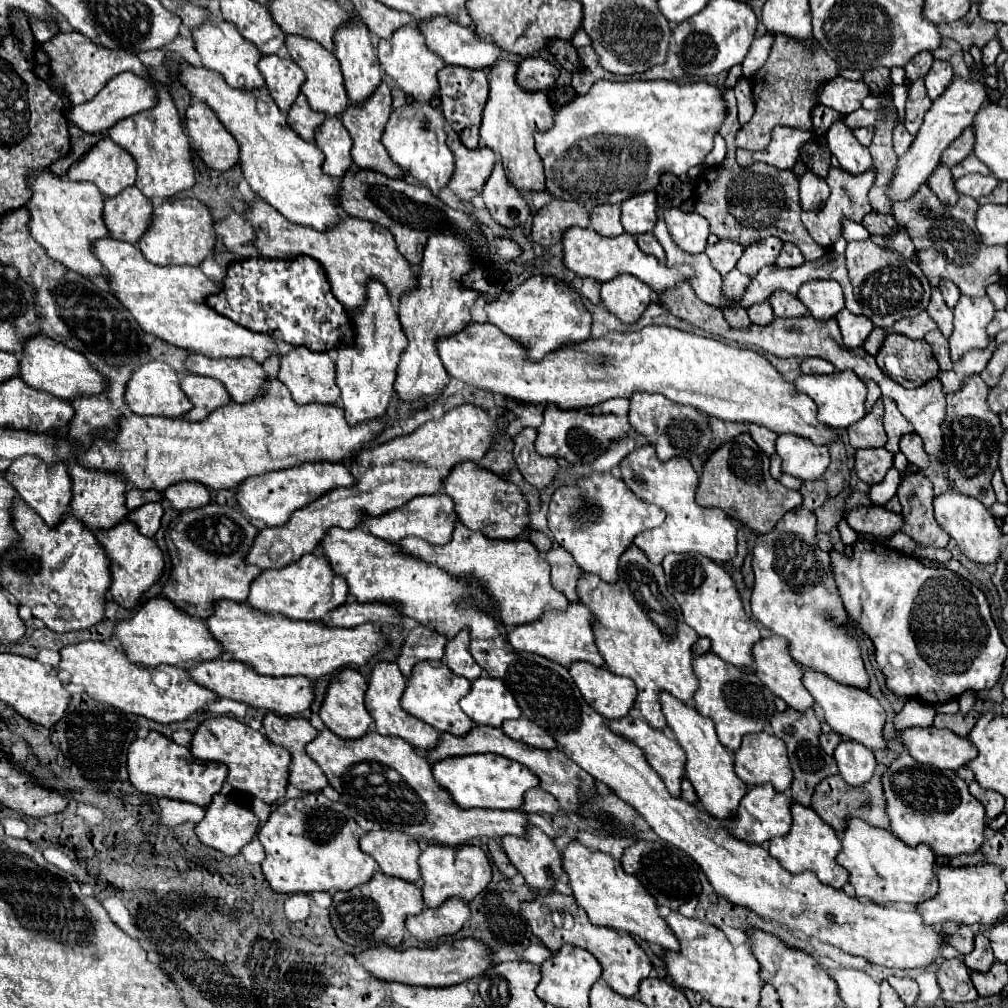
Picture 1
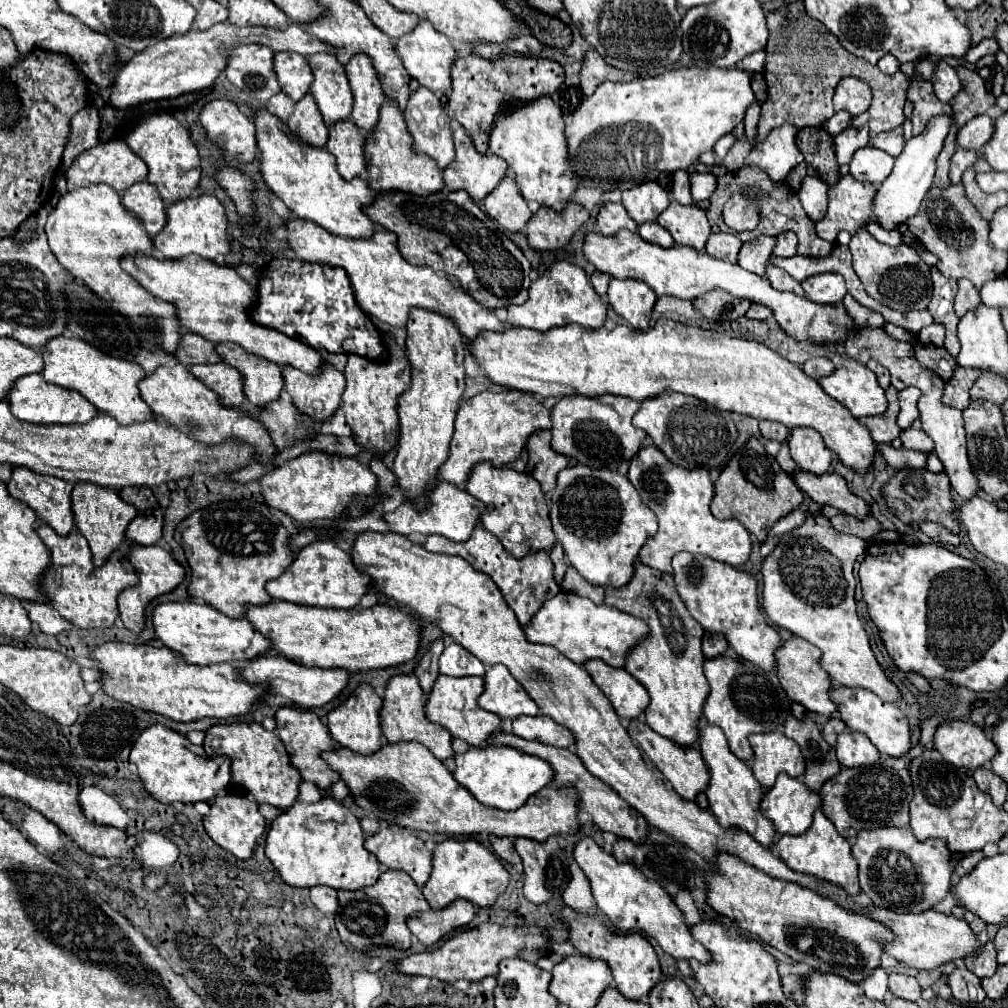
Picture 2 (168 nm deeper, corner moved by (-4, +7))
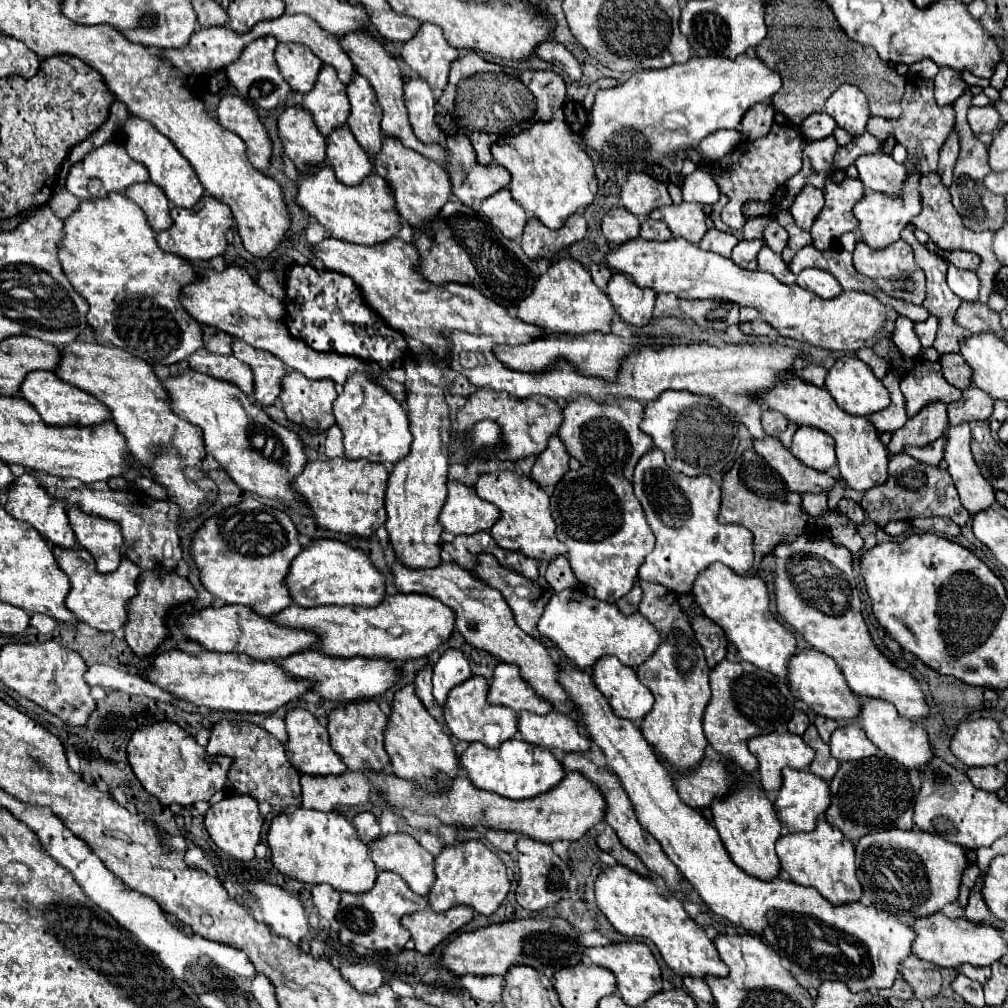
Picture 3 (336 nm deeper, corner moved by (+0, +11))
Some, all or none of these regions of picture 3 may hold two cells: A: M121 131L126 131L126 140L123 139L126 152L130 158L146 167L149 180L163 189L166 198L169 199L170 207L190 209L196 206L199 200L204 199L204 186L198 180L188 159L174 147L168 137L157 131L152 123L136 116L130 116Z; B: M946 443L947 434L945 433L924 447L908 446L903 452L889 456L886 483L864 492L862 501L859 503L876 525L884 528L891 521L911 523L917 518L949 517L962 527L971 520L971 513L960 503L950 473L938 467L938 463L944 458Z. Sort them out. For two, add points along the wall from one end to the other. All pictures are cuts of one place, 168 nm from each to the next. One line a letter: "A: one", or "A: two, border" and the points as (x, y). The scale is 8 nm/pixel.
A: one
B: two, border (904, 451), (918, 460), (937, 466)

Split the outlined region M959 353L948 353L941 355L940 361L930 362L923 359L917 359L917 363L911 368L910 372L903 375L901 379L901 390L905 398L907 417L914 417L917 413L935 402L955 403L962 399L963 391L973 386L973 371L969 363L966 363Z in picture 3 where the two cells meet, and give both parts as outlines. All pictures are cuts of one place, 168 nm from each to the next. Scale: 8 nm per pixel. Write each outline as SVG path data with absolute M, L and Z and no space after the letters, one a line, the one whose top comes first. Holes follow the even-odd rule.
M948 353L941 355L940 366L943 371L943 377L951 387L965 391L968 387L973 386L973 371L969 363L966 363L959 353Z
M917 359L910 372L901 379L901 390L905 398L907 417L935 402L955 403L962 399L963 392L951 387L943 377L940 362Z

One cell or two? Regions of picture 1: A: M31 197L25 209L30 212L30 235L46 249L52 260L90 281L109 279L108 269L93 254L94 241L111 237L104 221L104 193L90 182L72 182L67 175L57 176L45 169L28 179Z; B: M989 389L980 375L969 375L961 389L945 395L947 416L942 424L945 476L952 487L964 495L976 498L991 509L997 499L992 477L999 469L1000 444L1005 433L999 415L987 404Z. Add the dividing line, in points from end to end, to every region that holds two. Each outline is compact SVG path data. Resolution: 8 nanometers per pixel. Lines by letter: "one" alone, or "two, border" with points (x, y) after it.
A: one
B: one

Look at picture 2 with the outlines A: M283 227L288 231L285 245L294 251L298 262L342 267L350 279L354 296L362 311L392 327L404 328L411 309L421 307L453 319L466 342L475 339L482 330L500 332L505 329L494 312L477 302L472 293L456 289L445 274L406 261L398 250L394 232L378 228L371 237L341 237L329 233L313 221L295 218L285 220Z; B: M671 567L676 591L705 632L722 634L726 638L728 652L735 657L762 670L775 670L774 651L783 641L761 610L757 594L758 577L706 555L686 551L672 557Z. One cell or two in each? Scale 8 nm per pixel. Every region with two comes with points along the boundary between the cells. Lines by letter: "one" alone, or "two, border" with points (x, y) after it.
A: one
B: one

